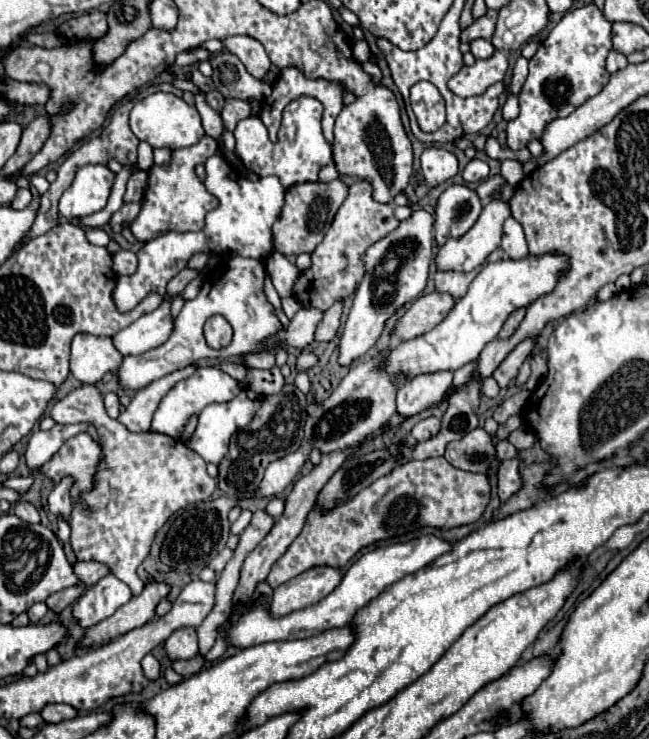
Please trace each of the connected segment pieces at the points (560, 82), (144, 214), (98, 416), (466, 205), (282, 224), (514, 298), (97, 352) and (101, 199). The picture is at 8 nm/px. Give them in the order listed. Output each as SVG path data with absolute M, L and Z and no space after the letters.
M584 5L574 9L562 17L562 21L550 31L550 35L540 43L536 55L530 59L530 73L520 91L520 115L508 123L508 147L518 151L528 145L532 139L540 139L544 127L556 119L570 115L576 107L580 107L586 99L598 95L610 79L606 71L606 57L612 49L612 23L604 19L596 5Z
M202 137L192 147L176 149L168 167L152 167L148 171L148 187L144 193L144 207L134 219L130 231L138 241L150 241L158 231L200 231L204 227L204 217L208 211L218 207L218 199L212 197L204 183L196 177L194 167L204 163L210 155L216 153L216 141L212 137Z
M82 385L78 389L74 389L72 393L68 393L64 399L60 399L52 407L50 417L56 423L64 423L64 425L68 425L68 423L94 425L100 435L100 447L102 447L102 457L100 457L100 463L98 463L98 469L94 475L94 487L80 495L80 499L76 501L76 505L72 509L72 515L70 515L72 551L76 553L78 561L106 563L112 569L112 573L120 581L124 581L132 589L134 595L138 595L144 589L144 583L136 575L136 569L148 557L150 545L152 545L158 529L162 529L162 525L180 509L186 509L192 503L210 499L210 495L216 489L216 479L212 479L208 475L206 461L202 457L198 457L198 453L188 449L182 441L172 439L162 433L154 433L154 431L130 433L122 423L118 423L116 419L110 419L104 409L104 397L96 385Z
M450 185L436 203L436 241L444 245L450 237L464 235L480 217L482 205L478 195L466 185Z
M334 179L330 183L298 183L286 189L286 205L282 207L280 219L274 223L274 249L286 257L312 253L322 243L336 211L340 209L346 197L348 185L342 179Z
M552 251L544 255L526 255L518 261L514 259L500 259L496 263L488 263L472 281L468 293L456 301L454 309L448 313L448 317L436 325L430 333L424 333L422 337L402 341L388 357L386 371L390 375L406 375L406 379L418 375L418 373L432 373L432 371L444 371L472 363L480 351L498 337L504 321L508 315L520 307L530 307L536 299L552 293L560 279L568 273L570 257Z
M80 333L72 341L70 371L82 383L98 383L108 371L116 371L122 359L110 337Z
M106 165L80 167L72 185L60 197L60 215L78 219L104 209L114 177L116 175Z

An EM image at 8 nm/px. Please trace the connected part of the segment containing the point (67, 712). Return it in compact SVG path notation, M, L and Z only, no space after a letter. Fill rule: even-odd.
M64 703L46 705L46 709L42 709L42 717L46 723L62 723L78 717L78 711L72 705L64 705Z

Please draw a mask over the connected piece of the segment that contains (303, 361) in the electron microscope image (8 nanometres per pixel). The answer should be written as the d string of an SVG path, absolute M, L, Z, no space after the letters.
M302 351L302 353L298 355L298 359L296 359L296 371L298 371L298 373L300 373L300 371L308 373L316 363L318 363L318 357L316 357L314 353Z

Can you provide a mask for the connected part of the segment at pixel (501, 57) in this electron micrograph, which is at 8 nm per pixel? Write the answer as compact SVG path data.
M494 51L492 57L488 59L478 59L470 67L462 67L450 81L448 87L458 95L458 97L474 97L482 95L490 85L502 81L508 73L508 55L502 51Z

